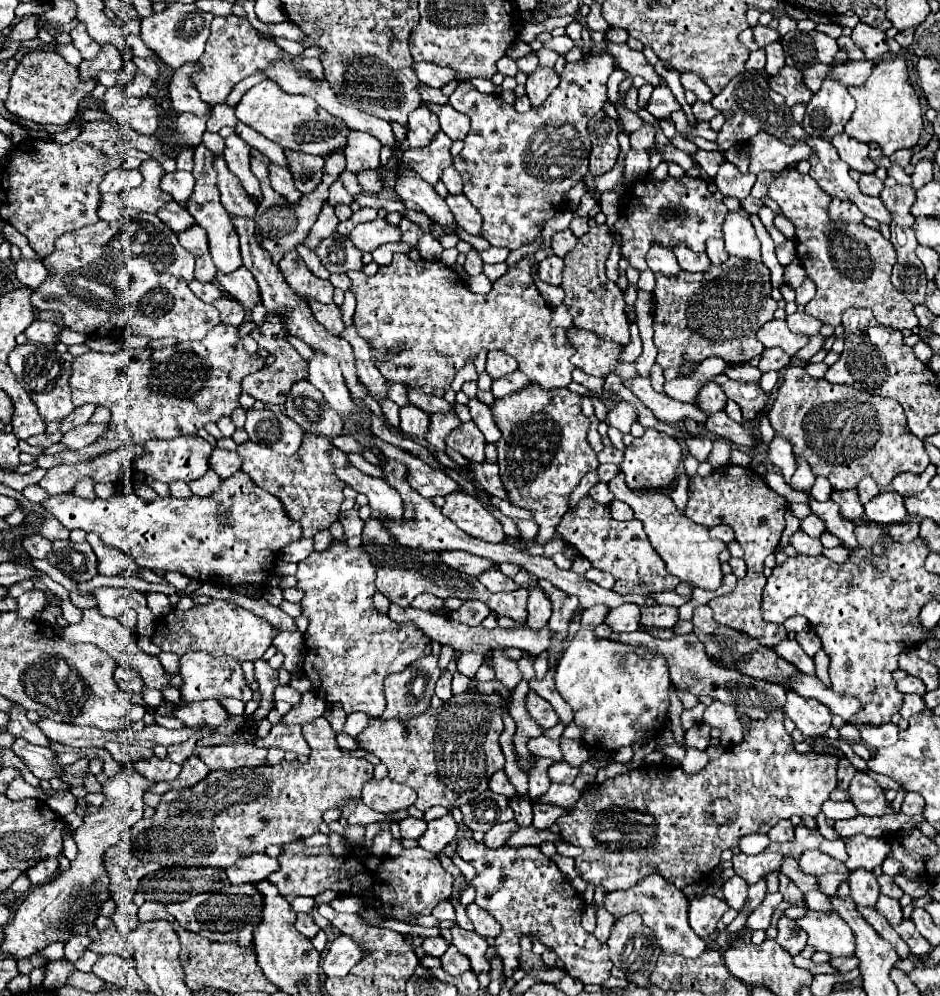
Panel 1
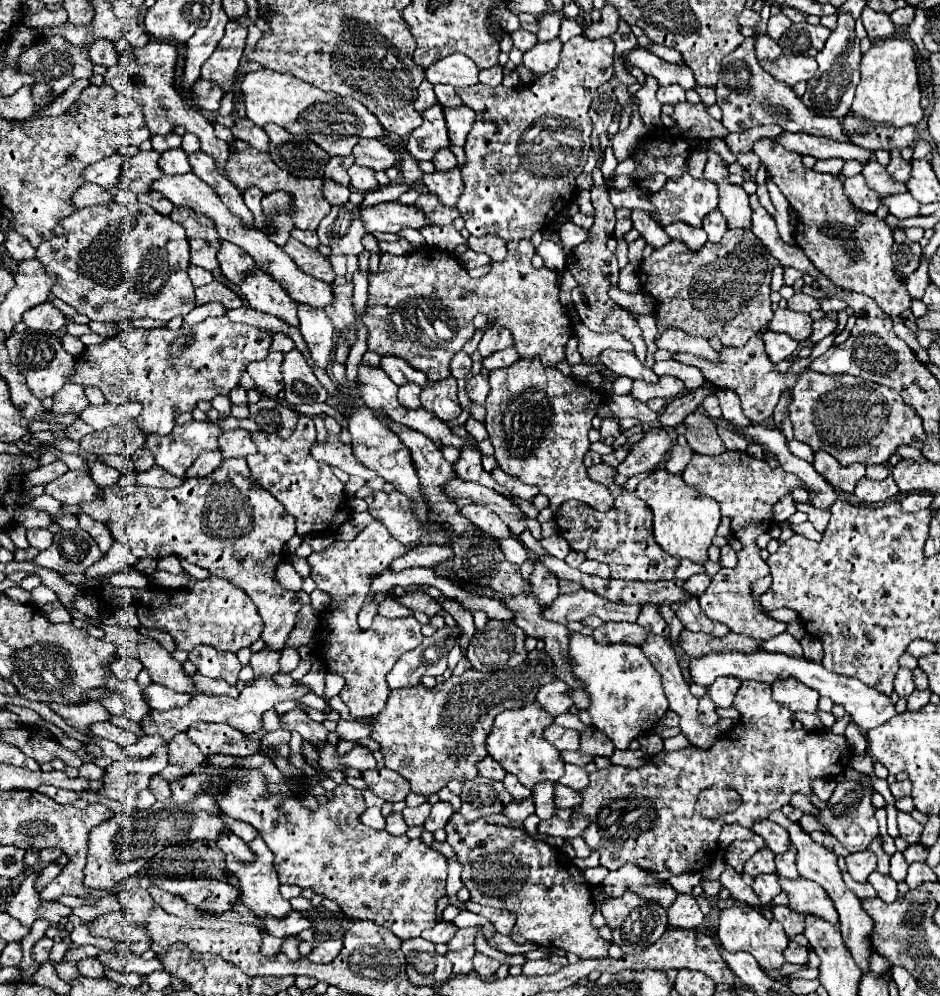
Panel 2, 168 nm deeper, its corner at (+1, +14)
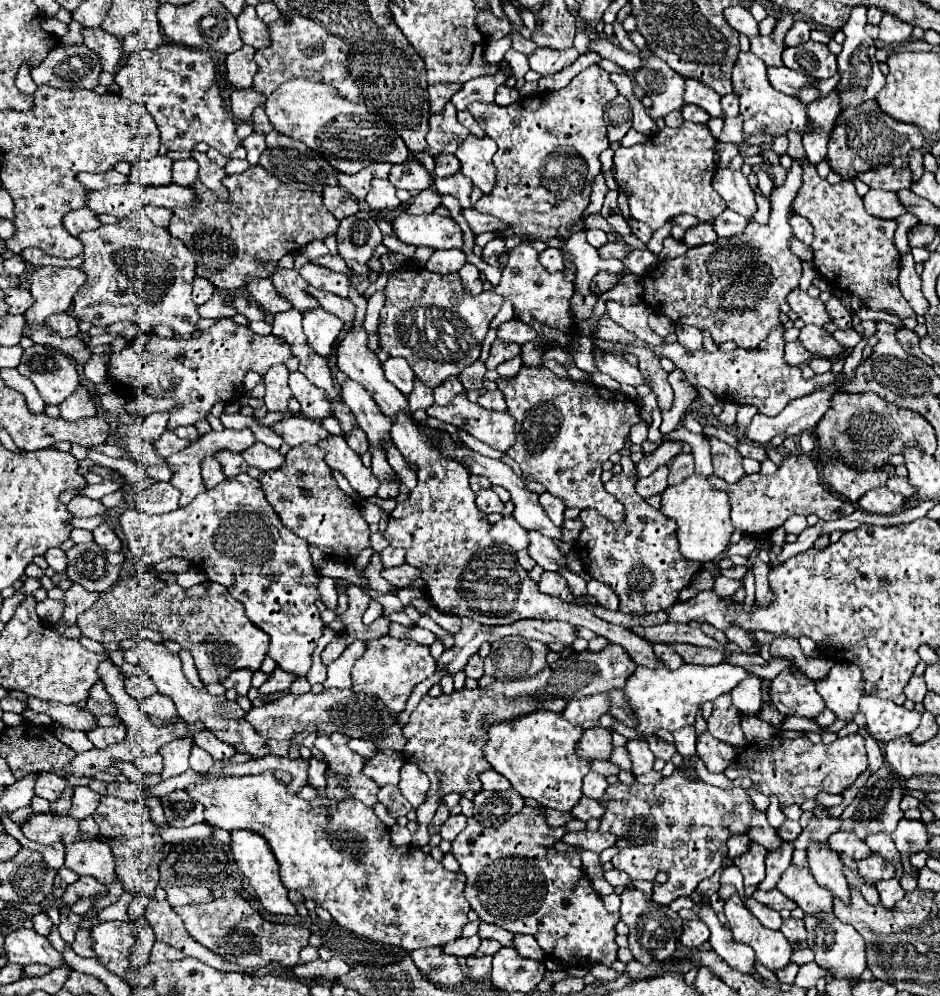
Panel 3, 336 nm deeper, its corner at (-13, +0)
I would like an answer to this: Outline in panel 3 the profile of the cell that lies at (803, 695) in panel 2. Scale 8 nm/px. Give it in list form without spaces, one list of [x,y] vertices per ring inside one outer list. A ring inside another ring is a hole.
[[[790,672],[778,674],[770,686],[774,706],[786,716],[816,718],[826,706],[810,678],[796,678]]]

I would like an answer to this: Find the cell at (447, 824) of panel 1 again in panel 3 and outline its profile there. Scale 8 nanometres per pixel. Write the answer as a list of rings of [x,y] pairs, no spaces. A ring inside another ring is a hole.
[[[456,814],[456,816],[450,816],[450,818],[444,822],[440,836],[442,836],[442,840],[452,842],[464,828],[466,828],[466,816],[464,816],[464,814]]]

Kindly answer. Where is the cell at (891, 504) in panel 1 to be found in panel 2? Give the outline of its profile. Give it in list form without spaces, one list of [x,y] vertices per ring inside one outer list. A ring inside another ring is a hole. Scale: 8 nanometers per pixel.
[[[888,476],[882,482],[862,478],[854,488],[854,496],[864,504],[882,504],[886,500],[892,500],[896,494],[898,494],[898,486],[892,476]]]

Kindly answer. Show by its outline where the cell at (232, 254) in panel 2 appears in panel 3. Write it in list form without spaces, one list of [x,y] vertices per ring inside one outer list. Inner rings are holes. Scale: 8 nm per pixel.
[[[248,278],[246,280],[246,292],[250,294],[250,300],[258,302],[258,306],[270,314],[290,310],[290,302],[280,298],[268,278]]]

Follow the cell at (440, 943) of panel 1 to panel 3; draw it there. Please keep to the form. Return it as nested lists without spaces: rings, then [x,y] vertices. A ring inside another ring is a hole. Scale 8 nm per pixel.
[[[472,936],[472,938],[458,938],[454,942],[448,942],[442,950],[444,954],[452,954],[452,956],[472,956],[480,946],[480,938]]]

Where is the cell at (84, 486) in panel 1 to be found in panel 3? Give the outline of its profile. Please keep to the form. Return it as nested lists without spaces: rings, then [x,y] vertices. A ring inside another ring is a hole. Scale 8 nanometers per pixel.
[[[76,496],[68,502],[68,512],[72,516],[100,516],[106,512],[106,506],[100,500],[92,500],[86,496]]]

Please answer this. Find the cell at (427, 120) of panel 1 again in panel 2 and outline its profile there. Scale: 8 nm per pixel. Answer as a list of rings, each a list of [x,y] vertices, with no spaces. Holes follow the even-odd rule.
[[[422,80],[422,84],[418,86],[418,98],[416,98],[416,102],[414,102],[414,108],[418,110],[418,112],[424,112],[426,108],[430,108],[430,106],[434,106],[438,100],[436,100],[436,94],[434,94],[434,90],[432,90],[432,84],[428,82],[428,80]]]

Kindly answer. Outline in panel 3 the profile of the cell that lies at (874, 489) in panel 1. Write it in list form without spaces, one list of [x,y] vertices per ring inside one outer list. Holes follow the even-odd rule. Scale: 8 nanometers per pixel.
[[[890,476],[890,478],[888,478],[888,482],[886,482],[886,486],[888,486],[888,490],[894,490],[894,492],[902,494],[904,498],[910,498],[910,496],[914,496],[914,490],[912,490],[912,486],[908,484],[908,478]]]

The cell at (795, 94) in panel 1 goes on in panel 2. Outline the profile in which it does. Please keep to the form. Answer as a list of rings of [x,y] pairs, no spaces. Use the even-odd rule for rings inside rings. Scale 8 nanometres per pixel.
[[[754,30],[754,38],[756,38],[756,44],[754,44],[754,50],[756,50],[756,58],[758,60],[776,60],[780,54],[782,54],[782,48],[778,46],[778,42],[770,40],[768,34],[760,34],[758,30]]]

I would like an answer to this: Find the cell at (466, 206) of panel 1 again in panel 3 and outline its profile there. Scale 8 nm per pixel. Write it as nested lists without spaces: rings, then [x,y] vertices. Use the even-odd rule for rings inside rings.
[[[454,174],[452,178],[434,178],[434,188],[438,194],[450,194],[454,196],[462,208],[470,208],[470,192],[472,192],[472,180],[464,178],[464,174]]]

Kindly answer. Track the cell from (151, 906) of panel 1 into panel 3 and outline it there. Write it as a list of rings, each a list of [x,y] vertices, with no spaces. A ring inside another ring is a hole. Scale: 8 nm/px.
[[[214,888],[212,892],[216,898],[212,904],[190,904],[182,908],[174,908],[174,912],[182,918],[186,930],[196,942],[206,946],[208,950],[214,950],[220,956],[228,956],[228,960],[234,960],[246,972],[252,972],[258,966],[264,966],[266,962],[276,962],[288,968],[298,964],[300,950],[308,946],[308,938],[310,938],[308,928],[292,926],[292,924],[274,924],[264,920],[234,890]]]

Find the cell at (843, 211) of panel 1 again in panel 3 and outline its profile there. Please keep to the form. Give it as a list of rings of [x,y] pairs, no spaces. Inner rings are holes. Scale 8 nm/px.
[[[868,190],[868,194],[864,196],[864,206],[868,214],[876,218],[888,218],[888,220],[896,220],[906,212],[904,206],[900,206],[896,194],[886,190]]]

